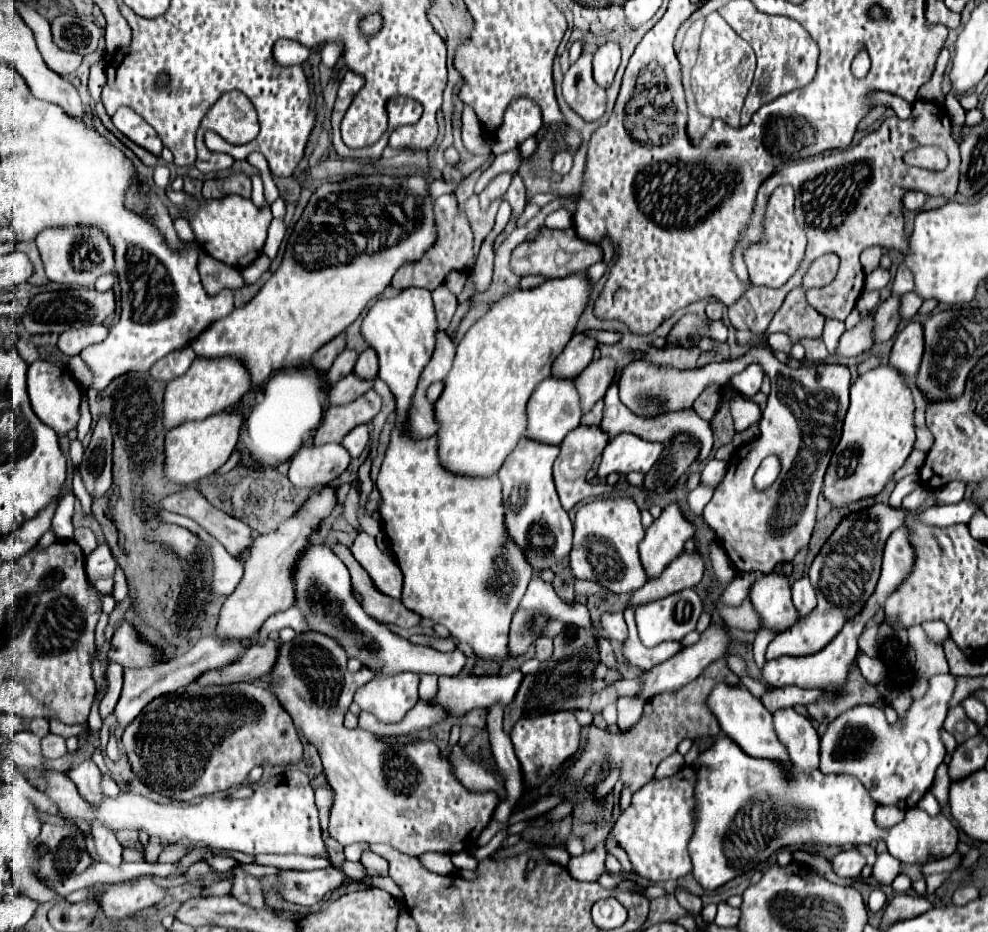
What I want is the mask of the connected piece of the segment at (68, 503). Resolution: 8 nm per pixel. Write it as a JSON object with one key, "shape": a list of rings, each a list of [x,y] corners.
{"shape":[[[71,493],[59,499],[57,511],[55,511],[53,521],[51,521],[51,531],[53,531],[57,541],[71,541],[73,539],[73,523],[71,523],[73,503],[75,503],[75,497]]]}

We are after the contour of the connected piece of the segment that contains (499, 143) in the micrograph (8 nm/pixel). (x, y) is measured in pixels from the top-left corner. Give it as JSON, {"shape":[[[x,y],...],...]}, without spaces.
{"shape":[[[527,97],[515,99],[503,117],[501,129],[491,139],[493,155],[507,153],[521,145],[527,137],[537,135],[541,129],[541,109]]]}

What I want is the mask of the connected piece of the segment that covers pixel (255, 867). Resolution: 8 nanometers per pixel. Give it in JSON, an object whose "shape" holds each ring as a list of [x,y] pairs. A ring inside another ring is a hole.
{"shape":[[[257,863],[239,864],[239,866],[244,872],[255,877],[260,877],[264,875],[277,875],[279,871],[278,868],[275,868],[273,866],[265,866]]]}

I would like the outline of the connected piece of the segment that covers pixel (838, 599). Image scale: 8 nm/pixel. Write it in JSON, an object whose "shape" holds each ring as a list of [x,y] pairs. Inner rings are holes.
{"shape":[[[879,503],[867,511],[849,515],[839,523],[839,527],[823,545],[821,553],[815,557],[809,569],[809,579],[817,593],[817,607],[805,621],[799,621],[799,625],[795,623],[793,627],[785,629],[769,643],[765,653],[767,661],[783,655],[799,657],[799,655],[813,655],[821,651],[841,631],[843,623],[855,617],[863,609],[863,605],[875,591],[879,579],[885,541],[895,529],[903,525],[903,519],[905,519],[903,509],[891,509],[889,505]],[[855,551],[865,551],[865,559],[855,561]]]}

